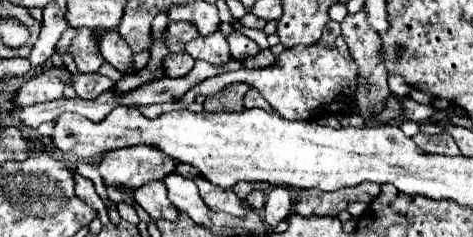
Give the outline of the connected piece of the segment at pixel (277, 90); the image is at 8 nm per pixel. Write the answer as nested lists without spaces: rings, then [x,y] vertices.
[[[329,21],[325,25],[323,37],[321,41],[317,41],[315,45],[309,47],[291,47],[285,53],[281,53],[277,57],[277,61],[269,67],[263,69],[241,69],[235,73],[221,73],[217,77],[209,77],[203,83],[199,83],[197,87],[193,87],[185,97],[182,97],[176,103],[162,103],[153,105],[135,105],[143,115],[148,118],[155,118],[162,113],[173,110],[186,109],[195,101],[195,95],[205,93],[205,95],[213,95],[217,91],[221,91],[223,87],[227,87],[229,83],[235,81],[247,81],[251,83],[255,89],[261,91],[263,99],[279,111],[281,117],[289,119],[289,121],[305,121],[305,119],[313,119],[315,115],[323,113],[323,111],[343,111],[343,103],[351,103],[355,99],[355,91],[357,91],[357,65],[353,63],[353,59],[343,59],[335,47],[335,37],[341,35],[341,25],[337,21]]]

